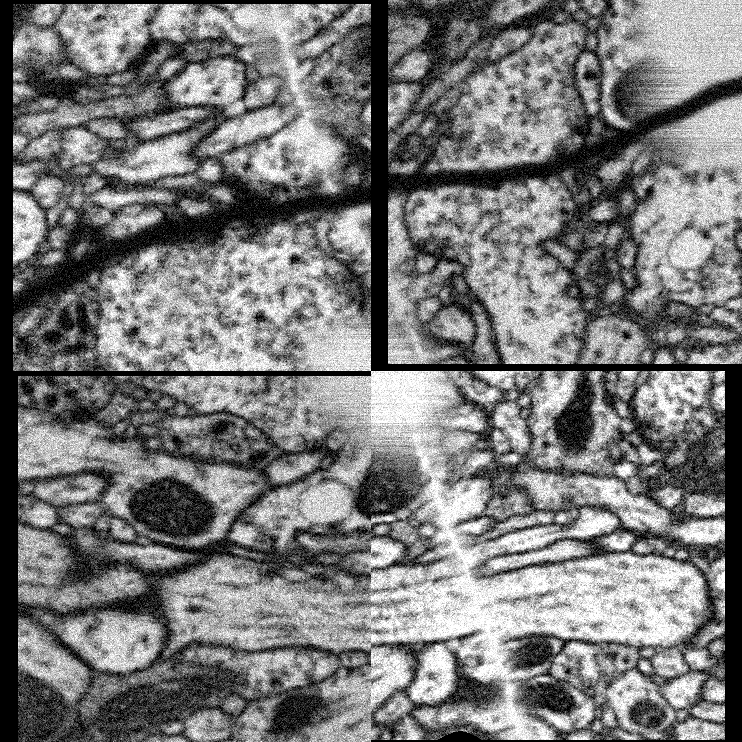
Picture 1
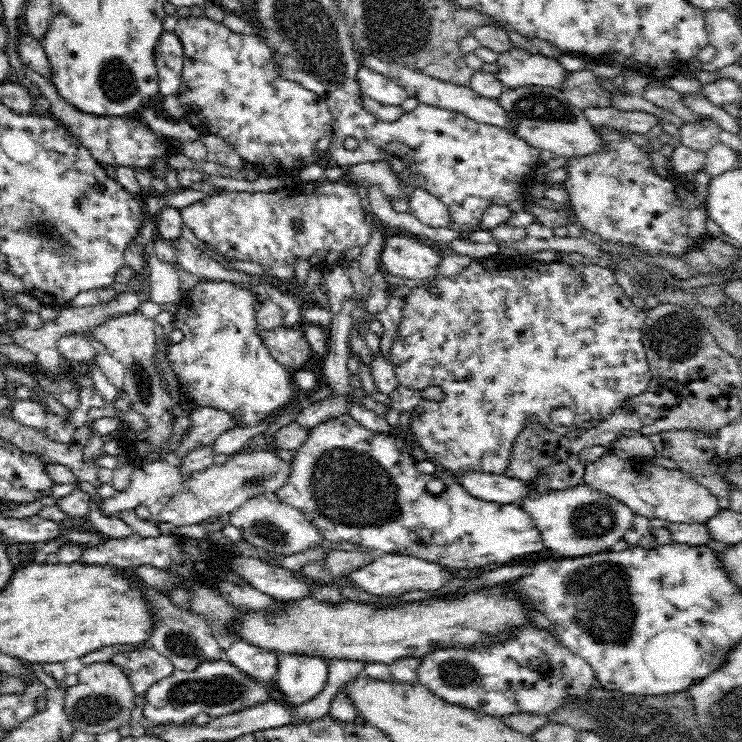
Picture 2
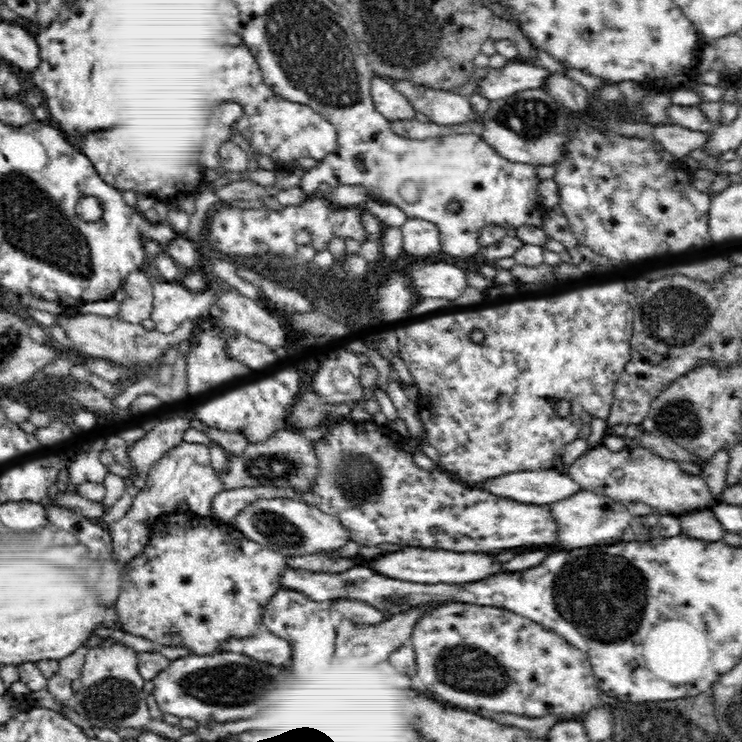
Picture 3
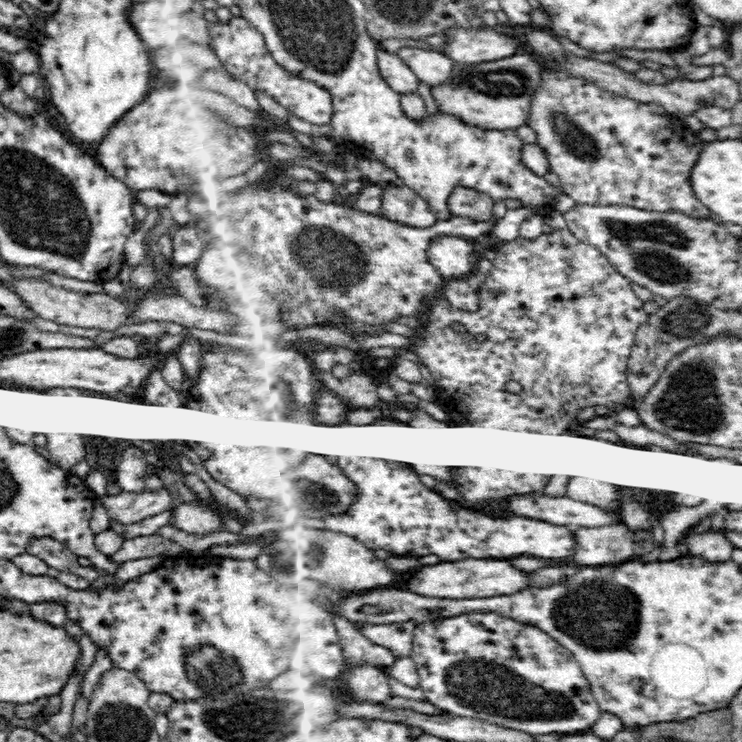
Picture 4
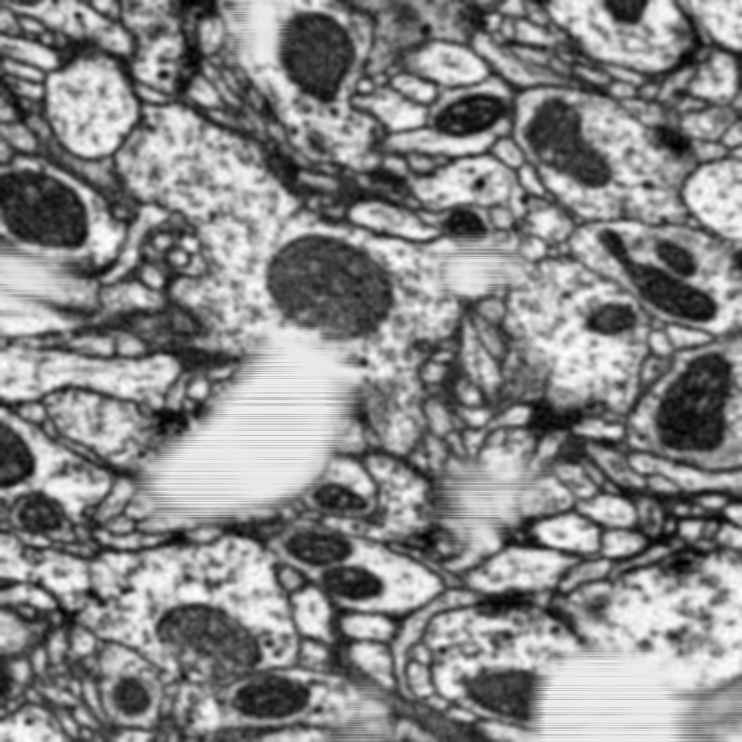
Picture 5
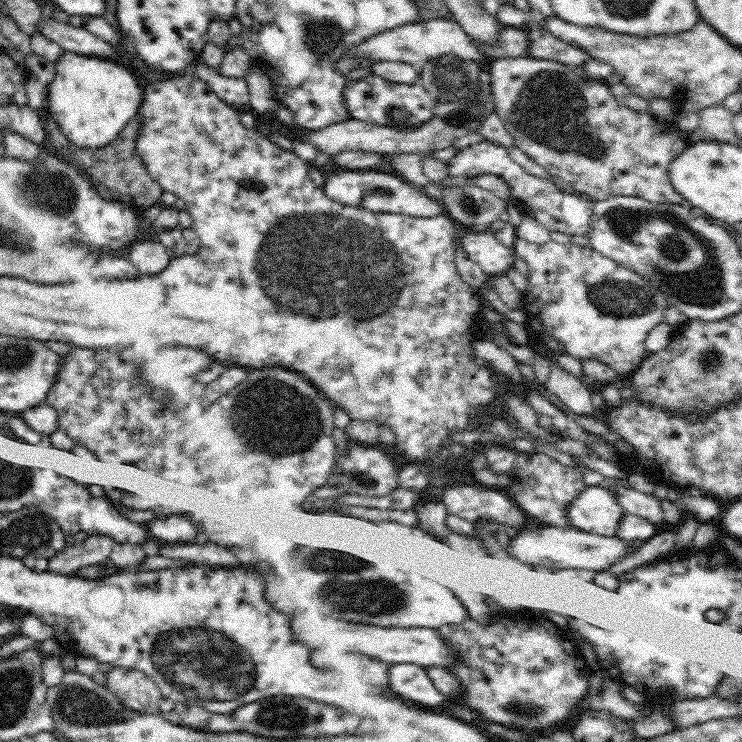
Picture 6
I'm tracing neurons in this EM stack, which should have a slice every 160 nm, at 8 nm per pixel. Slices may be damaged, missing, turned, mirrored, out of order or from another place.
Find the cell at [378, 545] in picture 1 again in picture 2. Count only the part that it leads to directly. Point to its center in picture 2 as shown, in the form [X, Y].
[392, 575]

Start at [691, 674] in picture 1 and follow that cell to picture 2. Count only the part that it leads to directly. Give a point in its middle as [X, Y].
[9, 711]

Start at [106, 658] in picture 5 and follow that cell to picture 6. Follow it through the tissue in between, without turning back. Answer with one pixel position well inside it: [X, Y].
[138, 693]

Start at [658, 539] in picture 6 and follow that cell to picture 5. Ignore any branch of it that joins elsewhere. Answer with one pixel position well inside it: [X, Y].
[596, 570]

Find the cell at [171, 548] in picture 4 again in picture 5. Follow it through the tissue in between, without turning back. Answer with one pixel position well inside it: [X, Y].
[165, 521]

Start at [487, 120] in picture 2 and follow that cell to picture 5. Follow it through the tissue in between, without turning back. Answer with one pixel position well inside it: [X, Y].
[423, 92]

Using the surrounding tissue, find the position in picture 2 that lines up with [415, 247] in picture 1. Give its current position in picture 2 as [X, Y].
[339, 268]

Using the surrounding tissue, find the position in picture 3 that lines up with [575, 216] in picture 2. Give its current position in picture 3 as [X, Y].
[581, 236]

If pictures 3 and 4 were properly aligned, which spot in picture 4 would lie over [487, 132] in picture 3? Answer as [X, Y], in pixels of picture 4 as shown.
[483, 96]

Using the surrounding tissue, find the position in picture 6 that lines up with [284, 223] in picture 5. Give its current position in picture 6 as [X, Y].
[282, 206]

